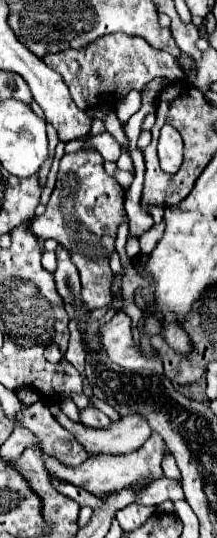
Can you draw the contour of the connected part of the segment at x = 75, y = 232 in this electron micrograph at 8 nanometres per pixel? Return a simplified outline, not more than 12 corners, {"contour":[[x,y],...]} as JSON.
{"contour":[[95,150],[61,158],[31,222],[77,266],[89,310],[111,290],[125,190]]}

